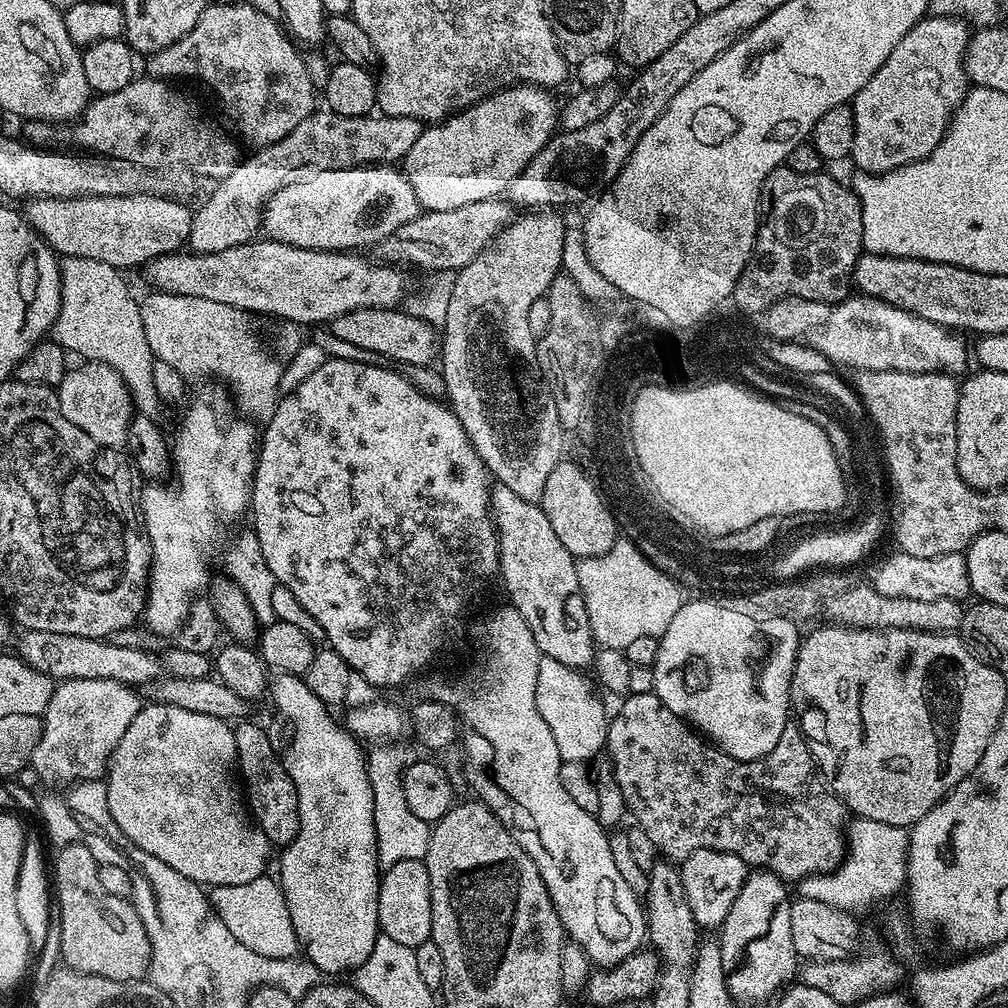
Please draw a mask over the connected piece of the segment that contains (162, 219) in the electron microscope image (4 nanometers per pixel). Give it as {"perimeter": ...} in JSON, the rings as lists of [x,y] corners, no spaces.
{"perimeter":[[[162,194],[134,196],[79,196],[78,198],[29,199],[26,219],[39,236],[61,257],[94,258],[110,266],[139,269],[154,258],[179,252],[188,243],[191,207]]]}

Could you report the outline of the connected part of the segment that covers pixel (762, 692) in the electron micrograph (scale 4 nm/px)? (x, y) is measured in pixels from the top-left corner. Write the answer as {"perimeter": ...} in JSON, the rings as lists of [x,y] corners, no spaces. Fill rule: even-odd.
{"perimeter":[[[712,598],[689,599],[674,614],[674,622],[666,626],[664,633],[658,637],[658,658],[652,665],[651,670],[654,674],[654,691],[666,707],[675,716],[687,722],[697,733],[703,734],[711,743],[736,760],[763,760],[778,746],[778,738],[782,738],[782,730],[790,722],[790,697],[792,694],[792,675],[794,674],[794,662],[796,661],[796,651],[800,649],[802,632],[799,632],[797,621],[787,620],[786,618],[766,618],[762,623],[754,616],[749,616],[747,611],[736,609],[736,606],[729,606],[727,603],[715,604]]]}

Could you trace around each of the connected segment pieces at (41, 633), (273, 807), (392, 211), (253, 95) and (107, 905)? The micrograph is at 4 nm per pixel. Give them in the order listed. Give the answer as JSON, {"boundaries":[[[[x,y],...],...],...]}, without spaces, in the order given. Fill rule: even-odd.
{"boundaries":[[[[24,630],[19,633],[18,655],[34,670],[51,676],[53,681],[102,678],[117,680],[129,686],[143,686],[162,676],[162,660],[159,655],[144,648],[131,648],[128,644],[112,644],[111,639],[95,640],[78,638],[72,634],[46,634],[46,630]]],[[[240,722],[235,725],[234,731],[236,734],[236,767],[238,769],[239,779],[242,781],[243,791],[246,793],[246,803],[250,809],[250,815],[253,820],[256,821],[256,825],[262,830],[262,834],[266,834],[269,845],[283,846],[290,843],[294,837],[298,834],[298,826],[300,825],[300,819],[298,818],[298,794],[294,790],[294,782],[290,778],[290,774],[286,774],[286,770],[283,768],[282,762],[275,754],[275,750],[271,748],[270,738],[267,731],[263,727],[261,729],[256,724],[244,724],[248,722]]],[[[369,164],[366,168],[347,168],[346,170],[326,170],[325,172],[315,172],[315,174],[310,178],[299,180],[290,186],[282,186],[282,190],[278,190],[278,194],[274,194],[272,197],[270,197],[263,209],[264,218],[262,221],[262,228],[266,233],[267,239],[277,240],[283,244],[298,246],[299,248],[318,250],[319,252],[366,250],[362,248],[368,248],[371,246],[371,244],[372,247],[379,246],[383,240],[390,238],[399,228],[406,226],[406,222],[413,220],[413,218],[420,215],[422,211],[418,198],[414,194],[414,186],[410,186],[410,182],[404,177],[403,171],[401,171],[399,167],[389,166],[386,164]]],[[[212,2],[202,10],[190,34],[178,38],[174,46],[166,46],[166,50],[153,52],[147,57],[147,75],[169,82],[197,80],[198,83],[205,84],[220,99],[220,104],[228,111],[229,118],[236,120],[236,128],[241,136],[239,139],[245,145],[253,144],[251,147],[259,150],[286,138],[286,134],[290,134],[290,130],[294,130],[298,122],[302,122],[317,111],[318,88],[309,72],[309,61],[300,57],[299,50],[301,51],[281,23],[256,9],[251,2],[244,4]]],[[[65,844],[50,868],[54,900],[61,907],[60,960],[75,972],[114,978],[118,982],[144,980],[152,967],[152,947],[146,926],[125,897],[106,894],[98,879],[100,864],[81,844]]]]}

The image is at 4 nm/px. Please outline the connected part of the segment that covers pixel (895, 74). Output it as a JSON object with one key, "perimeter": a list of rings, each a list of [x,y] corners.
{"perimeter":[[[932,14],[925,19],[918,21],[917,24],[908,31],[906,38],[902,38],[902,42],[898,42],[898,46],[894,46],[894,50],[890,50],[890,58],[886,58],[886,62],[882,62],[882,66],[878,66],[878,70],[874,74],[874,78],[870,78],[870,82],[866,82],[866,86],[862,86],[862,90],[858,90],[858,94],[850,102],[850,107],[852,109],[852,113],[854,114],[854,146],[852,147],[852,155],[850,160],[851,163],[854,162],[857,164],[855,167],[859,169],[859,171],[879,174],[881,172],[889,172],[895,168],[901,168],[910,162],[918,162],[922,158],[926,158],[938,146],[938,142],[942,142],[942,138],[948,129],[948,124],[952,121],[952,115],[956,113],[958,106],[961,104],[961,102],[964,101],[964,95],[966,95],[970,87],[970,81],[968,75],[966,74],[966,70],[964,69],[964,52],[966,49],[968,49],[968,42],[970,39],[970,28],[967,27],[969,27],[969,25],[965,23],[963,19],[957,18],[955,16],[935,16]]]}

